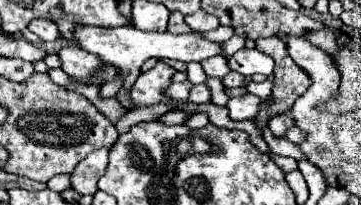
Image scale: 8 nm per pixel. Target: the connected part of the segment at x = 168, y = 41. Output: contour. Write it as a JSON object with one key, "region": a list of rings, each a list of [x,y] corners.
{"region":[[[132,25],[128,27],[114,27],[114,29],[104,29],[104,27],[80,27],[76,29],[76,41],[78,47],[86,49],[88,53],[100,55],[106,63],[116,65],[124,69],[126,75],[126,85],[132,87],[134,81],[140,75],[140,65],[148,59],[176,59],[176,61],[202,61],[206,57],[214,57],[222,53],[222,43],[208,41],[200,33],[182,33],[182,35],[172,35],[168,31],[164,33],[148,33],[140,31]]]}

